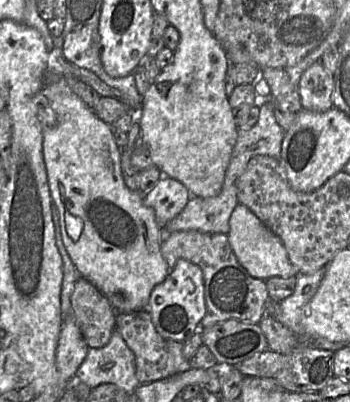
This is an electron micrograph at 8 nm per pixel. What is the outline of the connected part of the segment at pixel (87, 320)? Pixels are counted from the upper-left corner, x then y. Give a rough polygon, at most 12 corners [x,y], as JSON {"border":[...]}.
{"border":[[78,277],[71,312],[89,348],[104,347],[116,312]]}

